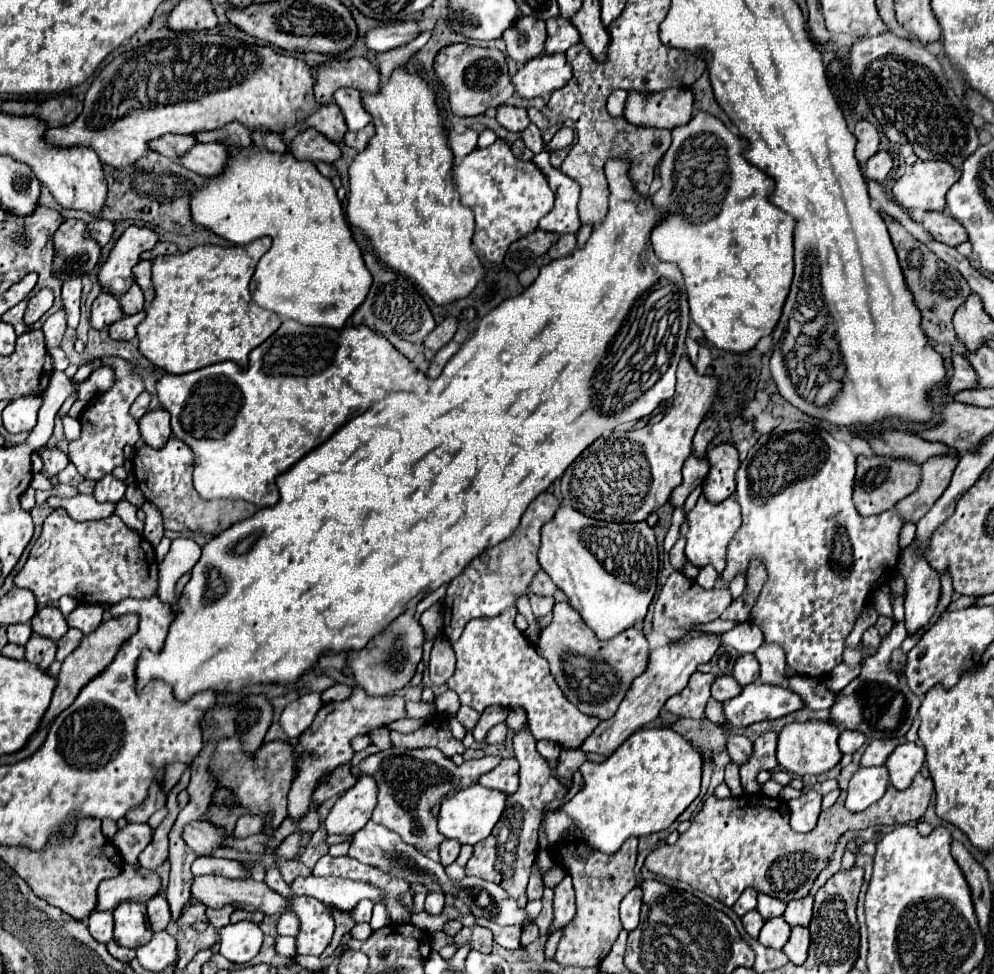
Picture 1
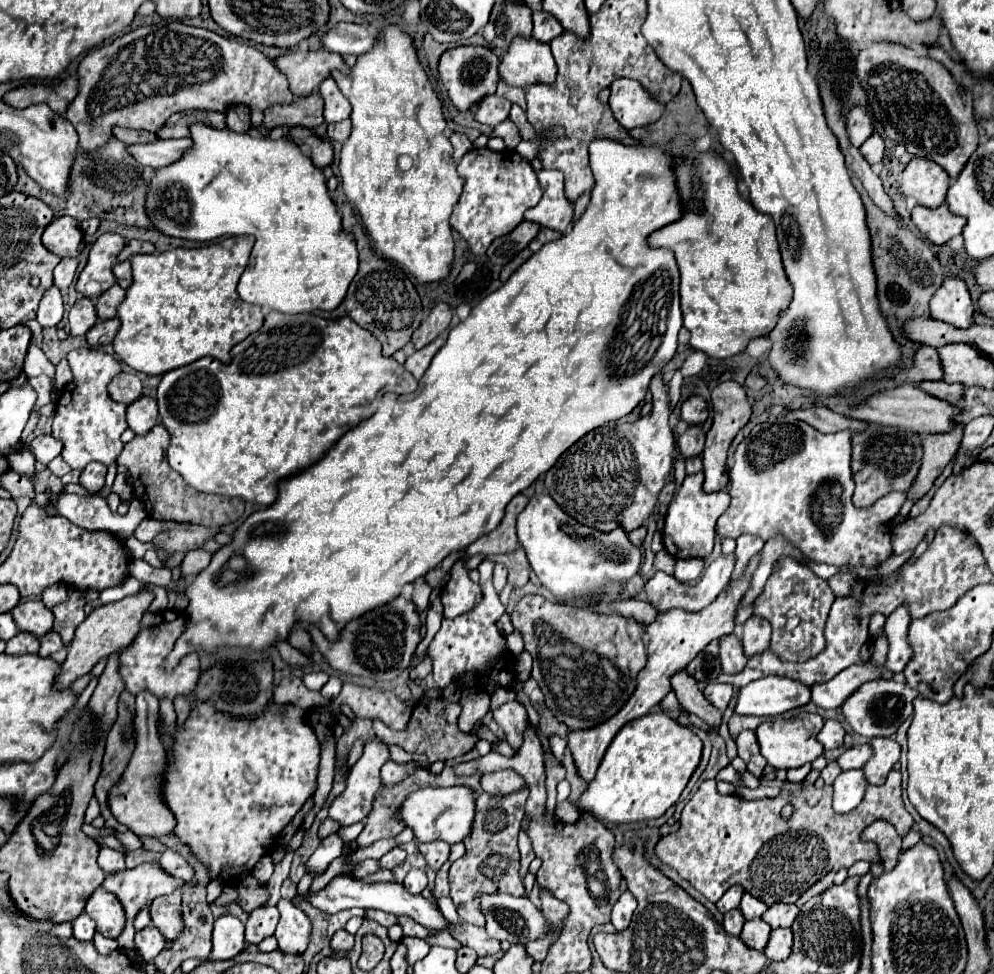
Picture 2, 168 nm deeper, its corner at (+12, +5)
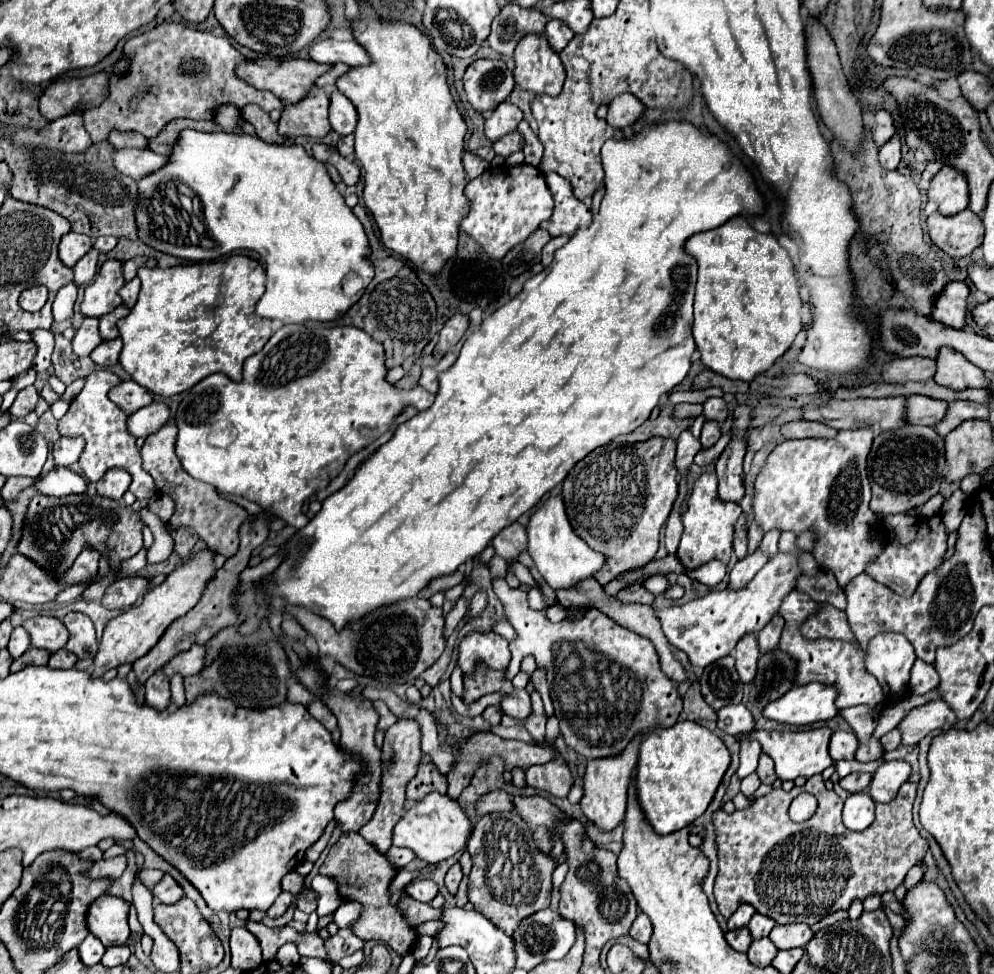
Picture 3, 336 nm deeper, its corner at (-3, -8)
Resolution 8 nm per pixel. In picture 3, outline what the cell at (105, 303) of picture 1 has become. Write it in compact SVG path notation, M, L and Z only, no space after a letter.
M86 317L82 327L76 331L76 337L74 337L74 353L78 357L86 357L94 351L94 347L98 347L102 343L102 337L100 337L100 331L98 331L98 319L94 317Z

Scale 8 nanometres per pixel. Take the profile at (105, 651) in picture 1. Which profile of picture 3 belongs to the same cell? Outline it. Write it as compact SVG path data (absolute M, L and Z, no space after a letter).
M202 551L194 559L184 561L180 567L176 567L176 571L172 571L162 585L150 589L138 607L132 607L130 611L112 619L104 627L104 635L100 639L100 649L98 649L98 653L94 657L94 665L90 669L92 679L102 677L112 667L134 663L136 659L146 655L158 643L160 635L168 629L168 625L174 619L186 615L200 601L200 595L202 595L208 579L212 579L214 571L216 571L216 567L212 563L212 551Z

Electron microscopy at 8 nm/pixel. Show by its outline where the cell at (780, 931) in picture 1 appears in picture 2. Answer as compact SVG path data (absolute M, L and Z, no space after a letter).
M753 918L749 922L745 922L739 938L753 950L763 950L765 944L769 942L769 934L771 928L761 920L761 918Z

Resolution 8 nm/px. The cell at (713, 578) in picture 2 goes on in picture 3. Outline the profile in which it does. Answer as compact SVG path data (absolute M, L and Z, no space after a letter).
M754 551L752 555L748 555L746 559L738 561L734 565L734 569L730 571L730 583L728 589L730 591L738 591L740 587L746 587L746 583L752 581L752 577L764 567L764 563L768 561L768 557L762 551Z

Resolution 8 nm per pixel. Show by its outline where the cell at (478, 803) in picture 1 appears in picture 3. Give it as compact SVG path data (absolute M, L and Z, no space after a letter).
M430 793L422 801L418 801L414 807L410 807L404 817L396 823L392 845L396 847L408 847L412 849L418 859L440 863L458 851L462 851L472 837L472 823L466 815L466 811L460 807L460 803L448 795Z

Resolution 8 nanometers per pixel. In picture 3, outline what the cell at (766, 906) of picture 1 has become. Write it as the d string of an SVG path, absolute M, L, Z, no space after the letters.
M756 913L756 915L750 919L748 929L750 929L750 933L752 933L752 937L754 937L754 939L760 939L760 937L766 937L766 935L772 931L772 927L774 927L774 925L776 925L776 921L768 919L766 915Z

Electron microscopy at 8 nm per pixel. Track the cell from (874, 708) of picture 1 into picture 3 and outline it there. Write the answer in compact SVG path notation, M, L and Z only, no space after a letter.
M942 699L928 701L920 707L910 709L904 715L904 719L896 725L896 729L902 735L902 745L916 745L930 731L942 729L946 719L948 719L950 725L956 723L956 717L952 715L952 709Z

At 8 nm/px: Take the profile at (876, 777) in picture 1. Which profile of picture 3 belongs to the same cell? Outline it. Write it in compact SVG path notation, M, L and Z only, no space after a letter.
M852 793L844 801L842 819L852 831L864 831L874 821L874 799L868 793Z

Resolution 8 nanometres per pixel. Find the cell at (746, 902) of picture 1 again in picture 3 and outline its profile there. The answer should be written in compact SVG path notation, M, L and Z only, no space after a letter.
M744 903L730 919L728 919L728 929L730 931L734 931L734 929L740 929L740 927L744 927L750 919L752 919L752 915L756 913L756 909L752 907L752 905L748 905L748 903Z

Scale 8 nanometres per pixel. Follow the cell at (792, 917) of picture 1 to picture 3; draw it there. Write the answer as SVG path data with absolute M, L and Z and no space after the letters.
M792 923L792 925L776 925L770 931L770 939L778 949L792 949L792 947L806 947L812 939L812 929L806 923Z

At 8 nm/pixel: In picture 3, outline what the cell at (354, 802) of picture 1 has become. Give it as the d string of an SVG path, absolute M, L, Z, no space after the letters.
M396 721L388 731L386 739L382 745L382 787L380 787L380 799L376 813L372 819L358 831L368 843L372 843L380 853L386 853L392 845L392 829L402 817L404 811L404 789L408 781L416 775L418 765L422 761L422 751L420 751L420 727L416 721Z

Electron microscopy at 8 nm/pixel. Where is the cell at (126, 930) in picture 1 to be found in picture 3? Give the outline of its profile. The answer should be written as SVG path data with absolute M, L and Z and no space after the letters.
M114 895L98 897L88 909L90 933L96 935L106 947L126 945L130 937L128 911L130 911L130 903L120 897Z

